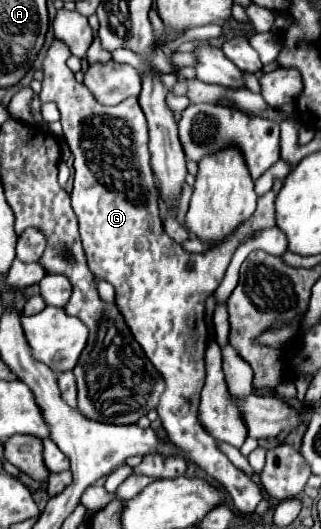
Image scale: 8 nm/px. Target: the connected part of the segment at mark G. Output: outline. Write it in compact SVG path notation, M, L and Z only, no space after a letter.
M54 40L46 52L46 58L42 62L42 102L56 102L60 110L60 122L64 128L66 144L70 146L74 154L74 190L72 190L72 210L80 224L80 238L84 252L88 256L88 268L90 272L106 280L116 290L116 306L124 314L124 320L128 328L132 330L136 342L142 346L144 354L150 358L154 368L164 378L166 390L158 404L158 416L160 422L168 434L168 440L180 450L180 454L186 458L188 464L198 466L204 470L210 478L218 480L230 494L234 506L240 512L254 512L258 502L262 500L260 486L246 476L242 470L238 470L226 454L218 448L218 440L212 438L198 420L198 404L200 404L200 390L204 386L206 378L206 366L204 366L204 354L208 348L208 326L204 322L204 302L206 296L210 296L218 284L222 282L222 276L230 264L230 256L234 254L234 248L252 232L274 226L274 192L266 192L258 198L258 208L242 224L230 238L226 236L220 246L214 250L202 252L202 254L190 254L176 242L172 242L160 222L158 216L158 190L154 186L154 176L150 168L150 152L148 152L148 126L146 118L142 114L142 108L138 104L138 98L126 98L118 106L102 106L94 100L92 92L74 80L74 72L66 66L66 60L70 58L70 50L64 42Z

